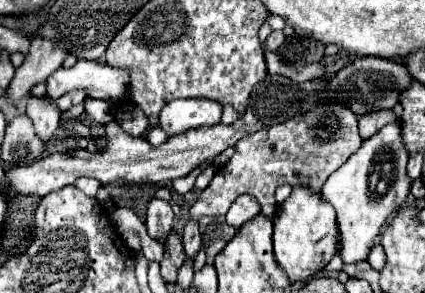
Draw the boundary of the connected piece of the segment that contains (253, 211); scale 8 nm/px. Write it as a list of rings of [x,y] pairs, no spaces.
[[[243,195],[243,197],[235,199],[235,203],[229,207],[225,217],[227,217],[227,223],[231,223],[235,229],[239,229],[243,223],[251,221],[251,217],[255,217],[259,211],[261,211],[261,207],[255,201],[255,197]]]

